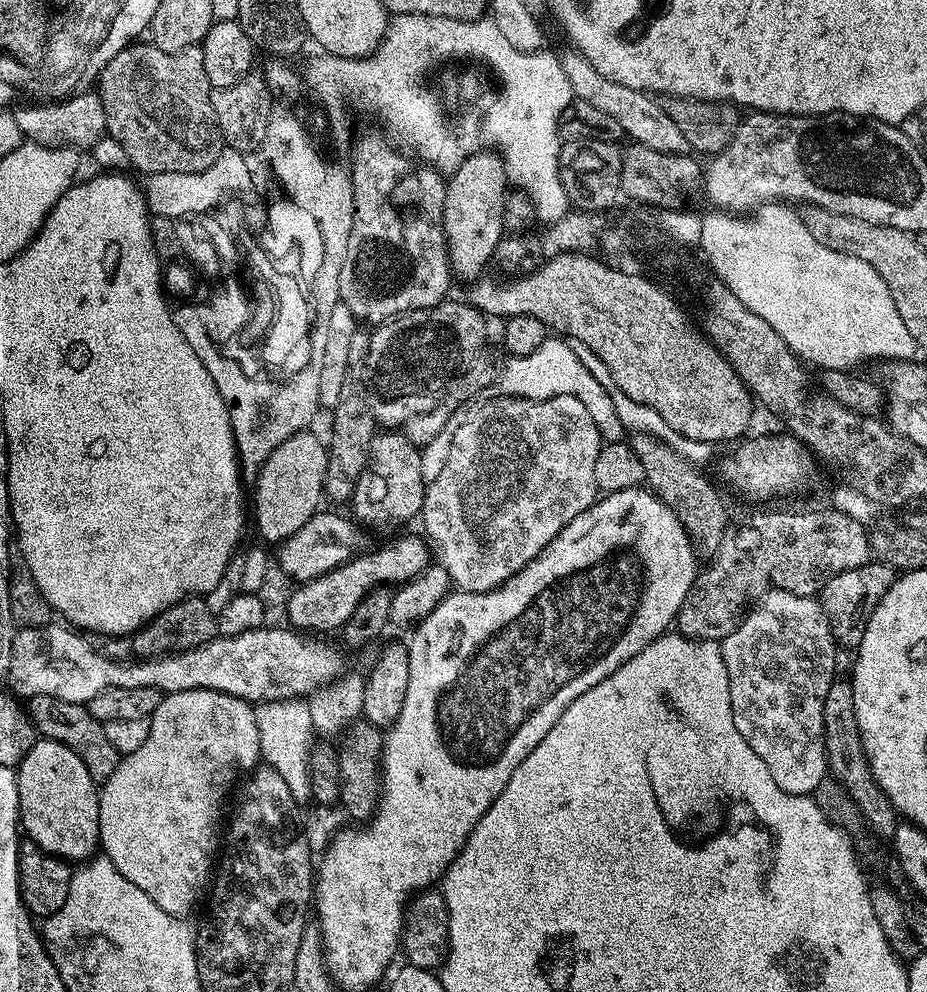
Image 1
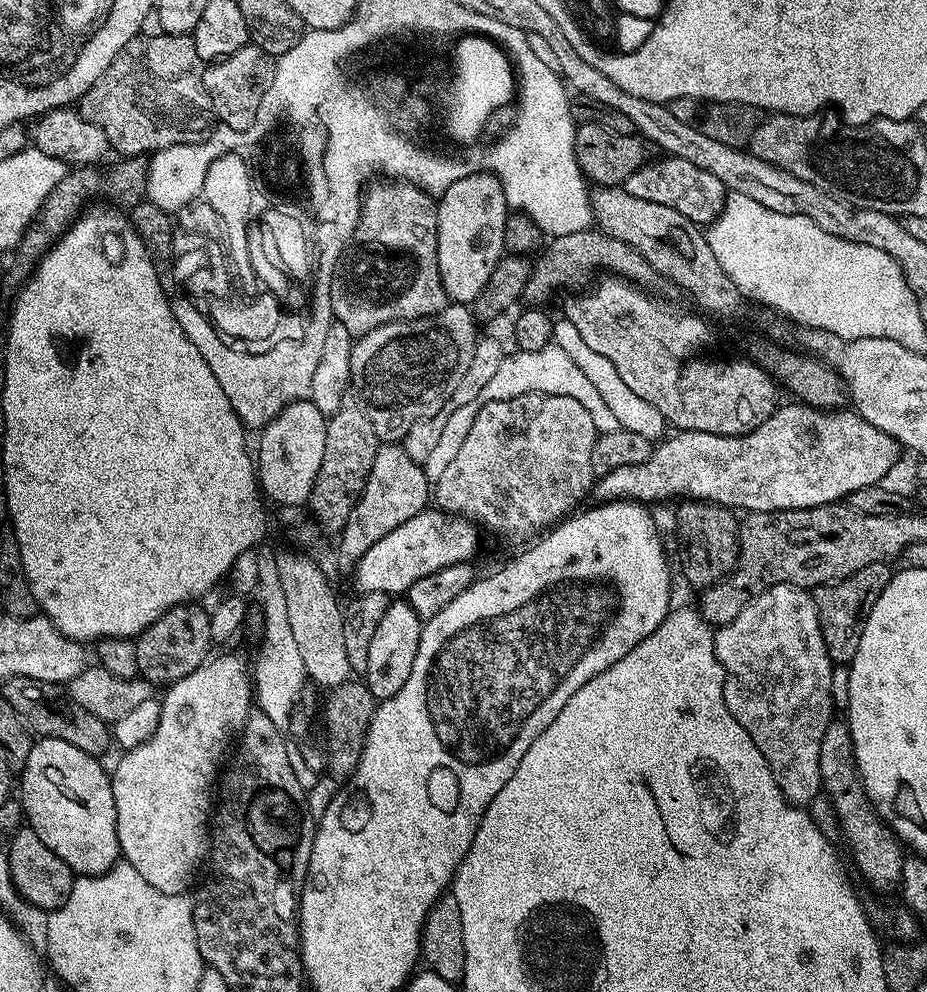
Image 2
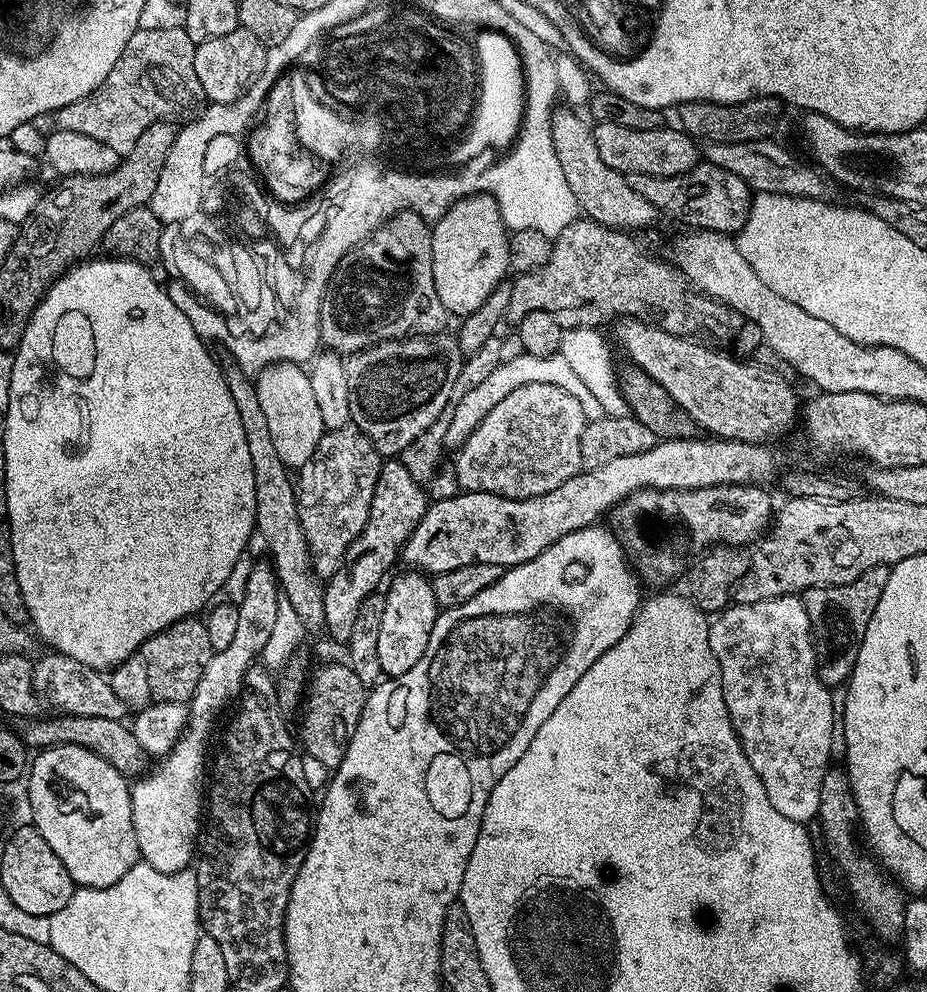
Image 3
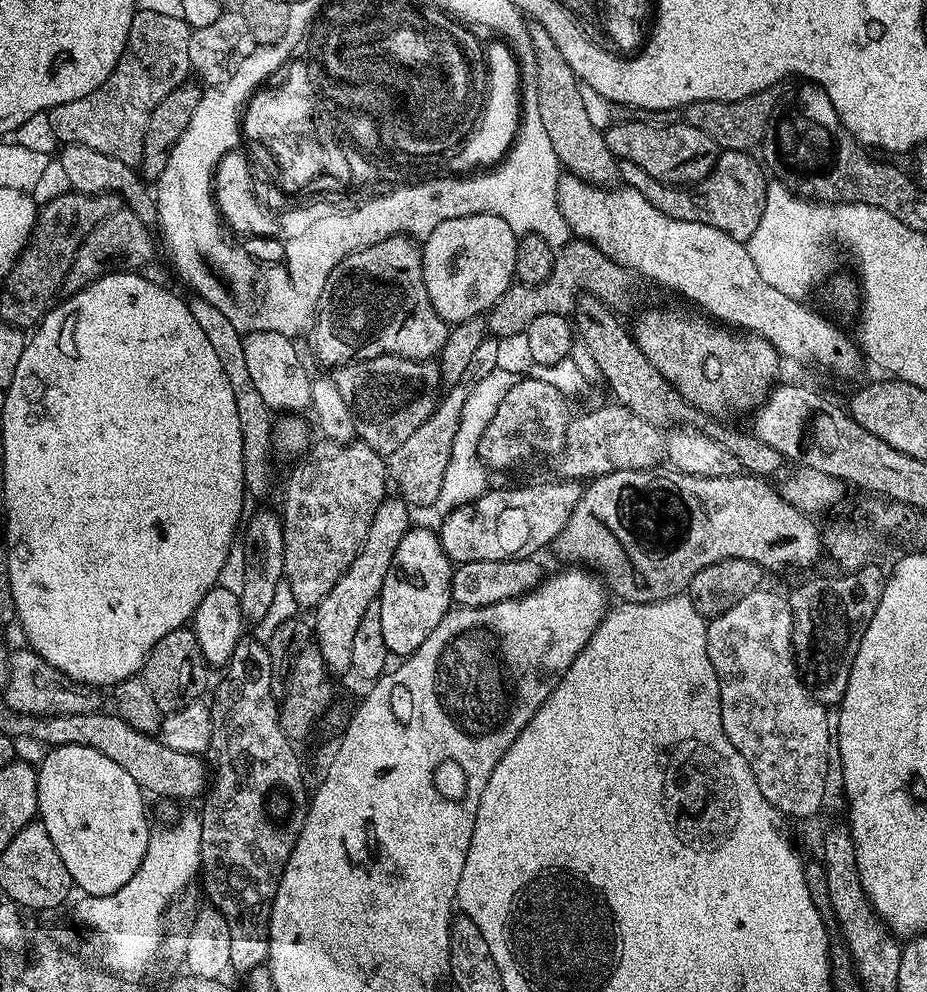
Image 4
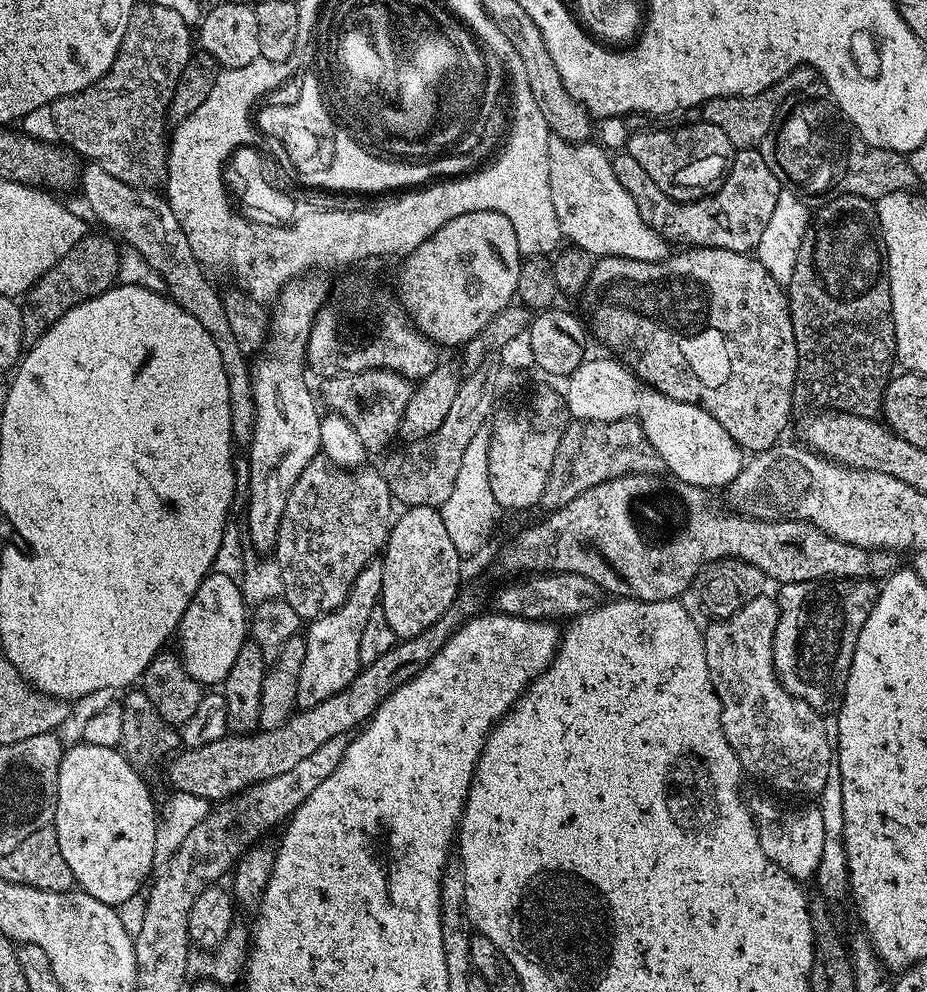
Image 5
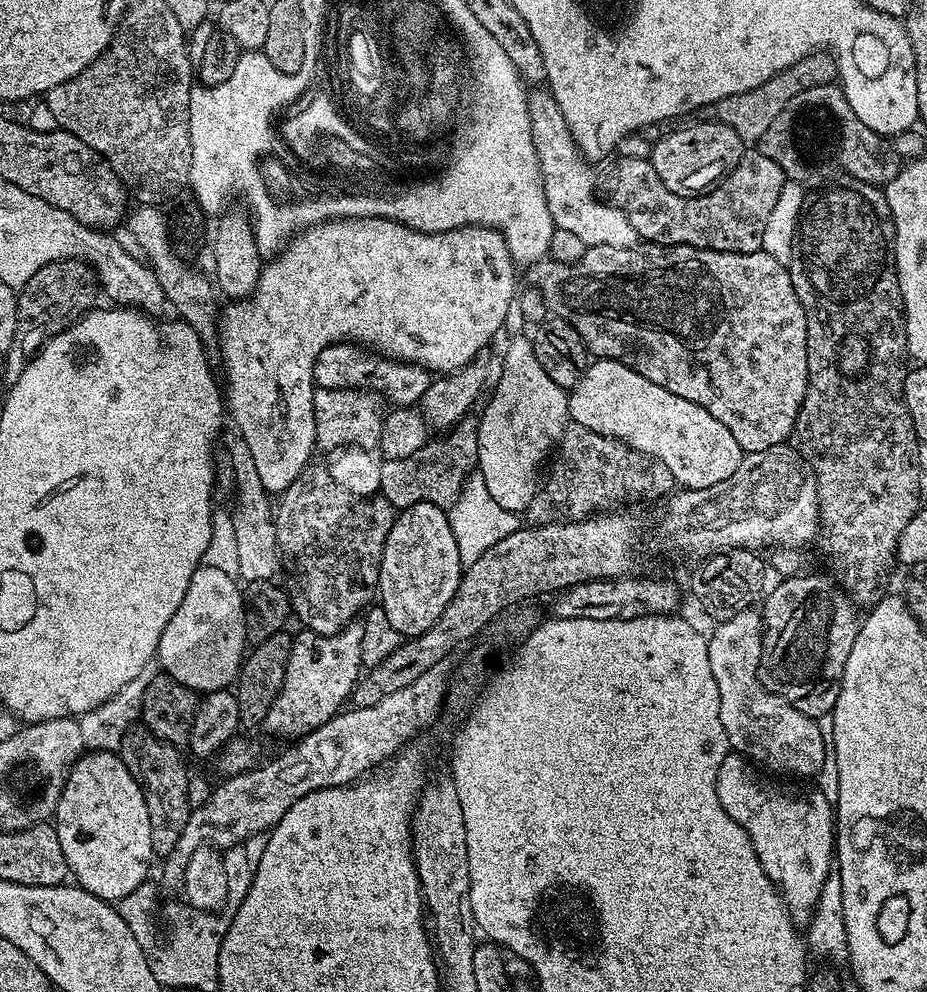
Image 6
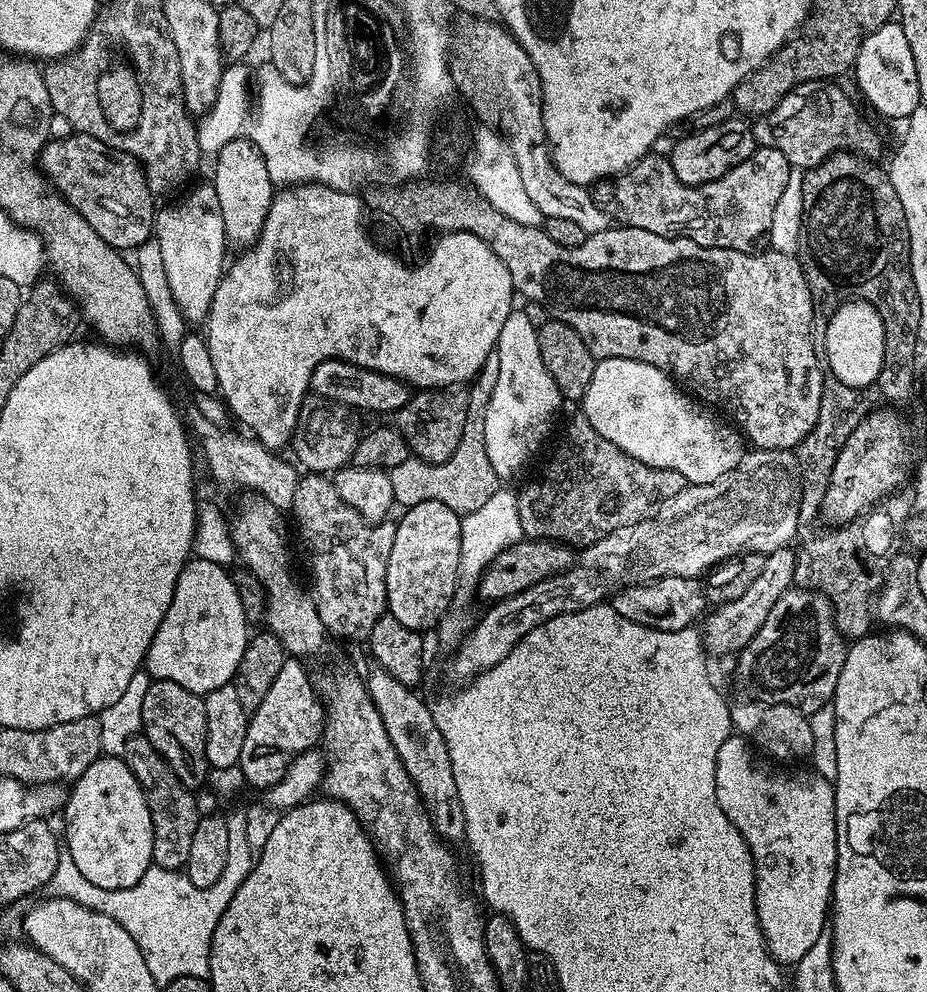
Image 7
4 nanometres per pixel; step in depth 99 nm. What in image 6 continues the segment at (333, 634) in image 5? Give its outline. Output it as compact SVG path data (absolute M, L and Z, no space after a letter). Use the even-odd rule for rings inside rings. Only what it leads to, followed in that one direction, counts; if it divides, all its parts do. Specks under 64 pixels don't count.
M363 623L347 624L338 634L323 636L317 632L300 630L295 633L290 658L286 662L286 678L282 680L282 690L274 698L274 706L266 714L262 728L272 736L292 736L299 738L318 730L330 718L334 718L349 703L352 689L362 675L362 630Z

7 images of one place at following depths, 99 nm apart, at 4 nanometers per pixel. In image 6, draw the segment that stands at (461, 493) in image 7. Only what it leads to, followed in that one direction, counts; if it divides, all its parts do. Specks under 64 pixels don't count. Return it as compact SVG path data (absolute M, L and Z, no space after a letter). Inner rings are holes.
M472 418L461 420L459 425L451 429L441 440L444 440L441 444L431 445L427 453L428 464L416 464L420 462L414 456L401 460L384 460L381 463L382 482L379 495L385 496L393 508L403 510L418 502L451 506L458 499L460 491L464 489L465 480L473 475L478 464L476 455L480 438L477 421Z

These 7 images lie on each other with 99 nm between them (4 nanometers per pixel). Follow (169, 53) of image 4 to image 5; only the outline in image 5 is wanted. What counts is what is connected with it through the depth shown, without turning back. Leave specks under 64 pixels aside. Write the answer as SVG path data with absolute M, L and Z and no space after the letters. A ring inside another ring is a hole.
M149 2L137 3L131 10L122 46L116 50L116 57L107 74L98 82L79 89L74 94L53 99L50 113L52 112L52 124L60 135L59 143L71 148L85 161L102 166L106 174L114 174L114 178L130 186L159 189L168 179L166 132L164 136L168 107L172 105L176 83L193 51L194 32L182 20L182 15L169 7L152 5Z

